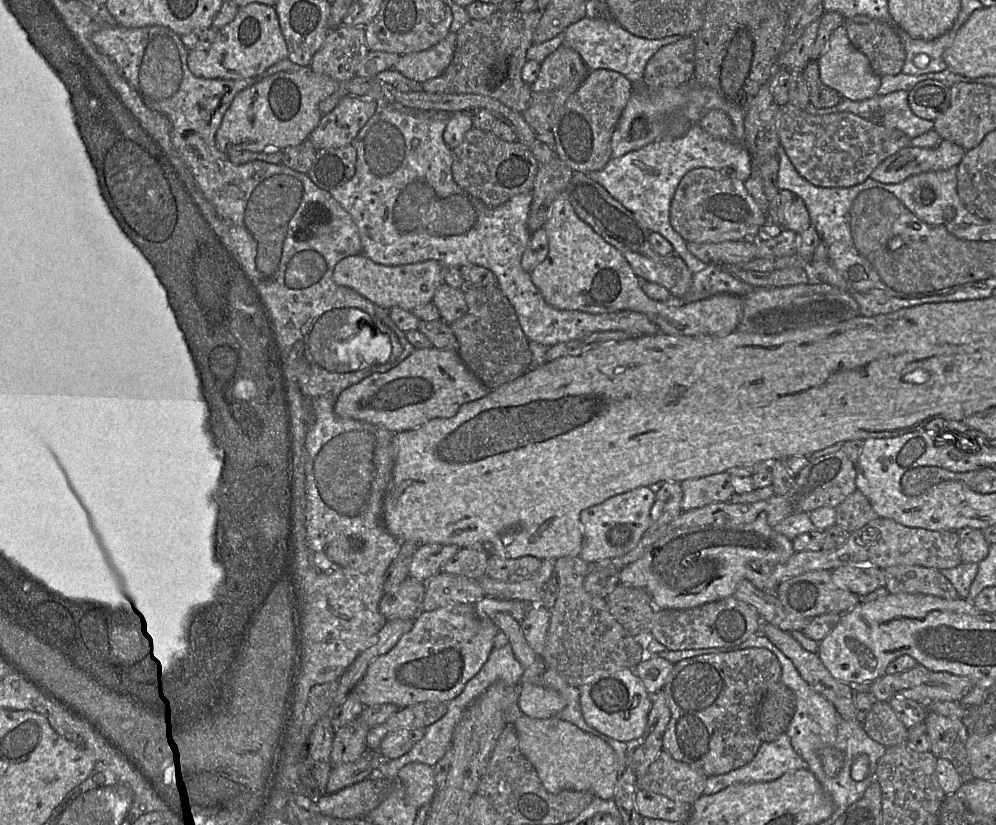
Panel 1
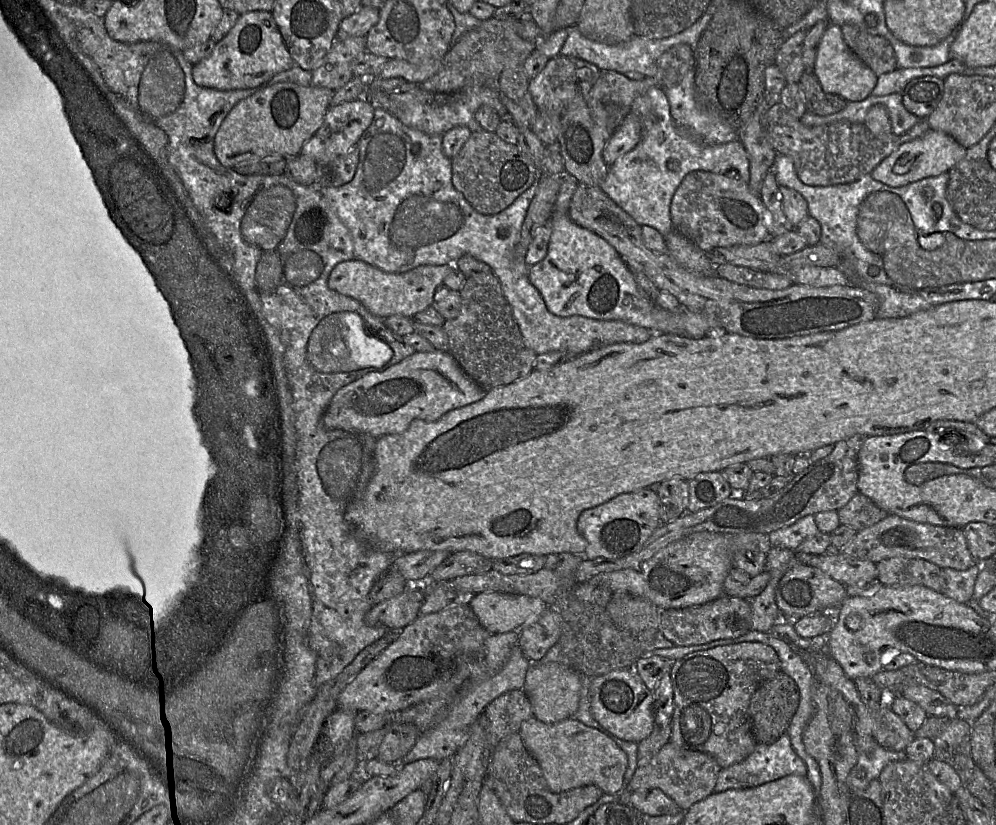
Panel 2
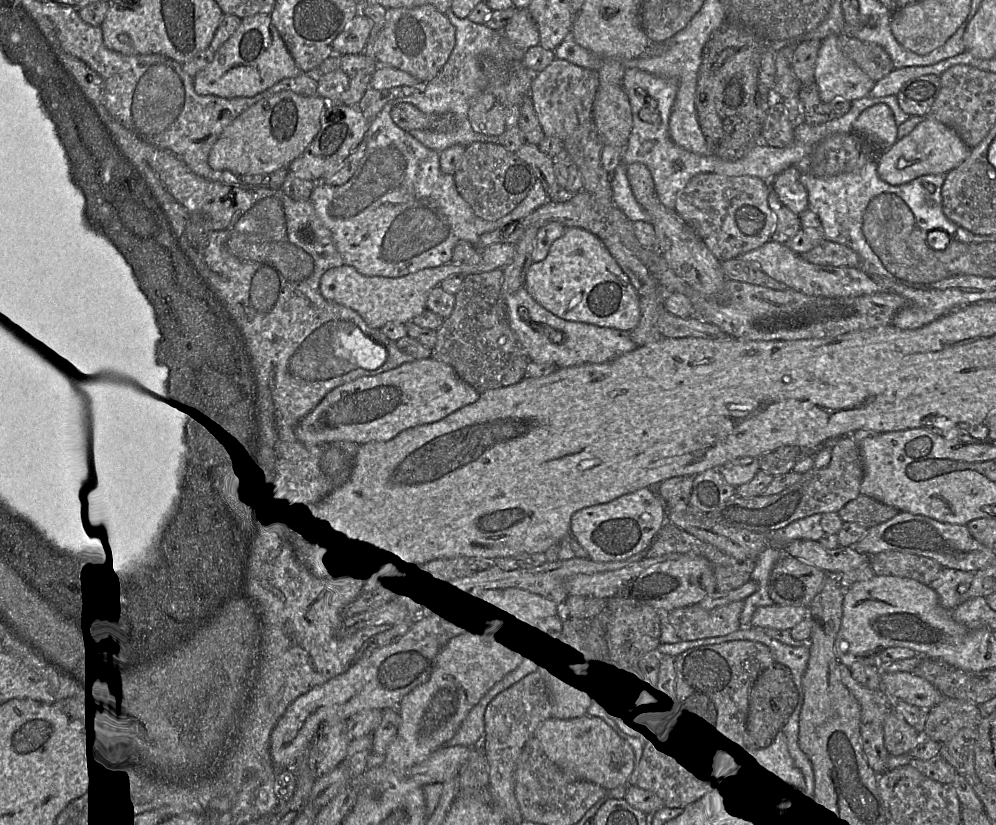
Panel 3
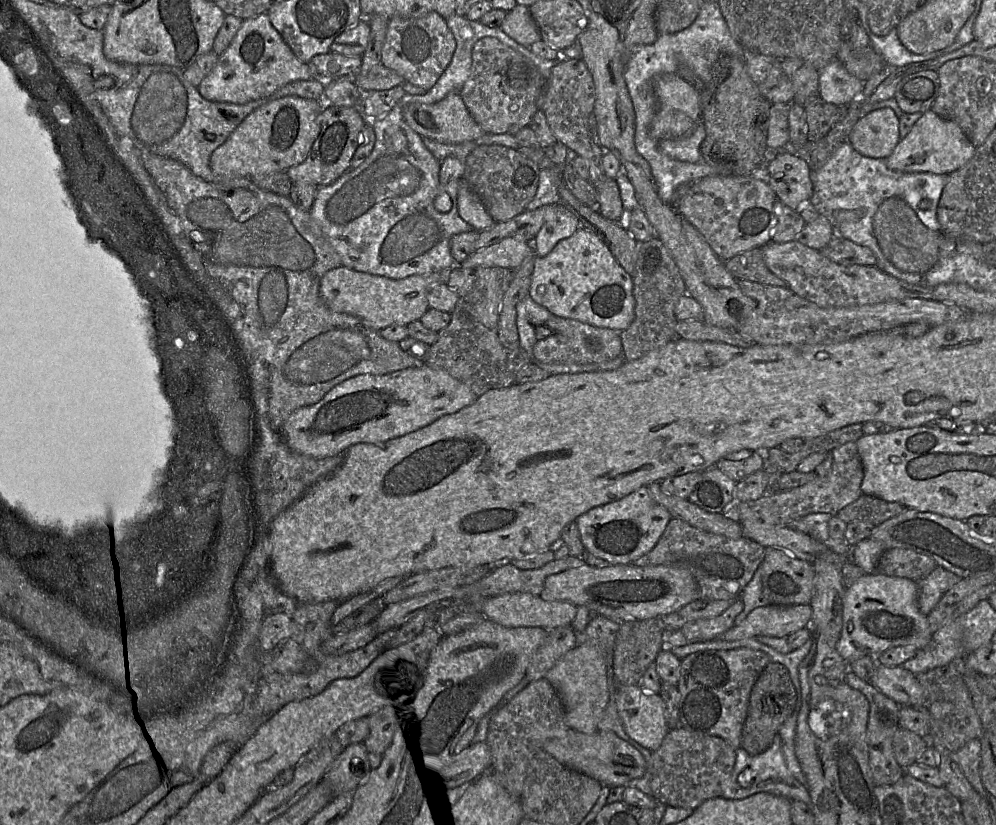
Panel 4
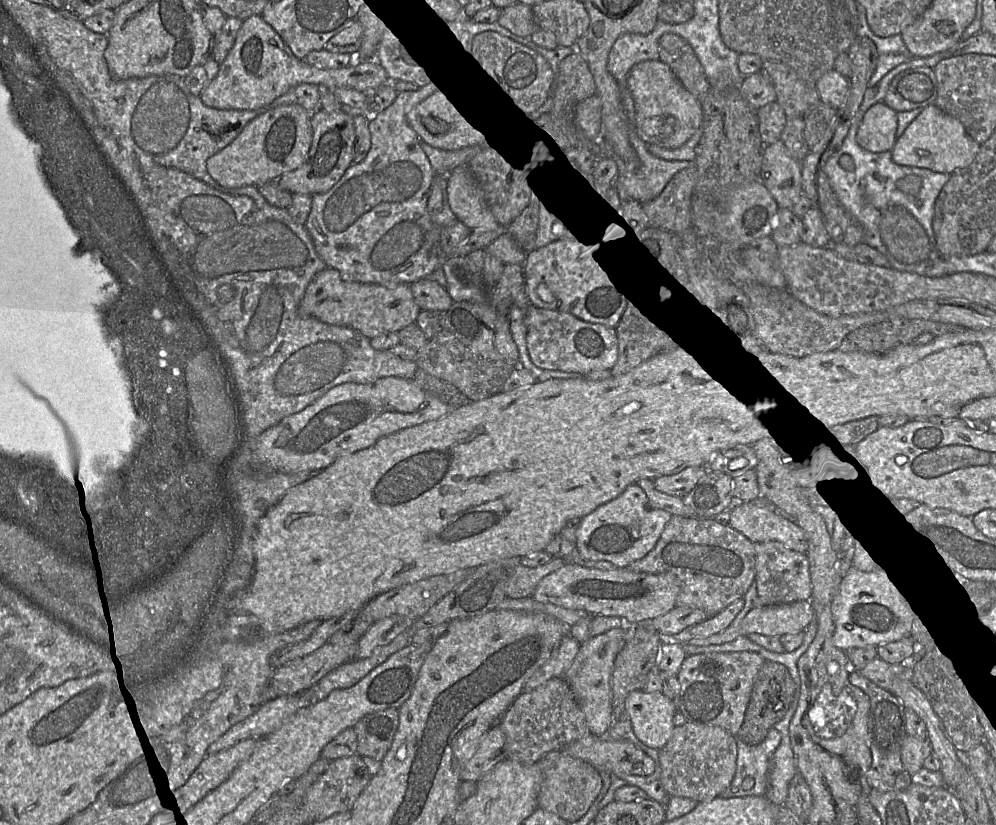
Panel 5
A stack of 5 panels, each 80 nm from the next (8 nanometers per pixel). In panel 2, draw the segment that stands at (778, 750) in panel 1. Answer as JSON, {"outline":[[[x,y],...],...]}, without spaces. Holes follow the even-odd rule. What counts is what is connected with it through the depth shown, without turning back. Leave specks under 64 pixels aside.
{"outline":[[[784,733],[772,744],[757,743],[753,752],[744,760],[723,768],[718,775],[714,792],[722,792],[731,788],[754,787],[787,775],[806,776],[806,774],[805,762],[793,749],[789,735]]]}

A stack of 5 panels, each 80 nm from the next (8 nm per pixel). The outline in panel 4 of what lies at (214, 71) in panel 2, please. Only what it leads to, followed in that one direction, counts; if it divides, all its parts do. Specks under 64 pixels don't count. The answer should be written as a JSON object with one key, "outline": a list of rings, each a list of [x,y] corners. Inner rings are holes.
{"outline":[[[267,14],[242,22],[234,39],[220,56],[211,72],[197,87],[201,97],[211,102],[246,104],[273,94],[295,81],[317,78],[310,63],[296,58],[281,35],[272,26]]]}

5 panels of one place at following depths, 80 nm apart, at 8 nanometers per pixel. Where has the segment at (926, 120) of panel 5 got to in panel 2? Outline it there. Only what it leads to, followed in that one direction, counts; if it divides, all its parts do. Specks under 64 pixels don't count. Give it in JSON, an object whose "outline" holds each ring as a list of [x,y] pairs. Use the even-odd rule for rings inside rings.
{"outline":[[[929,129],[922,136],[902,143],[894,152],[886,157],[870,173],[876,180],[890,187],[901,187],[922,178],[935,177],[948,172],[961,161],[967,149],[958,143],[952,136],[938,130]]]}

